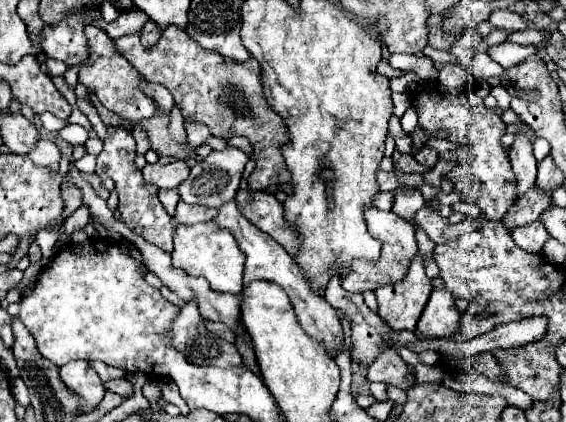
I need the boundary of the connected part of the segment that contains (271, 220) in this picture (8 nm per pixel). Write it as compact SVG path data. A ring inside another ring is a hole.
M239 189L235 201L243 215L261 231L269 233L277 243L281 243L287 253L297 257L299 239L291 231L291 227L283 219L283 205L275 199L273 193L267 191L251 191Z

